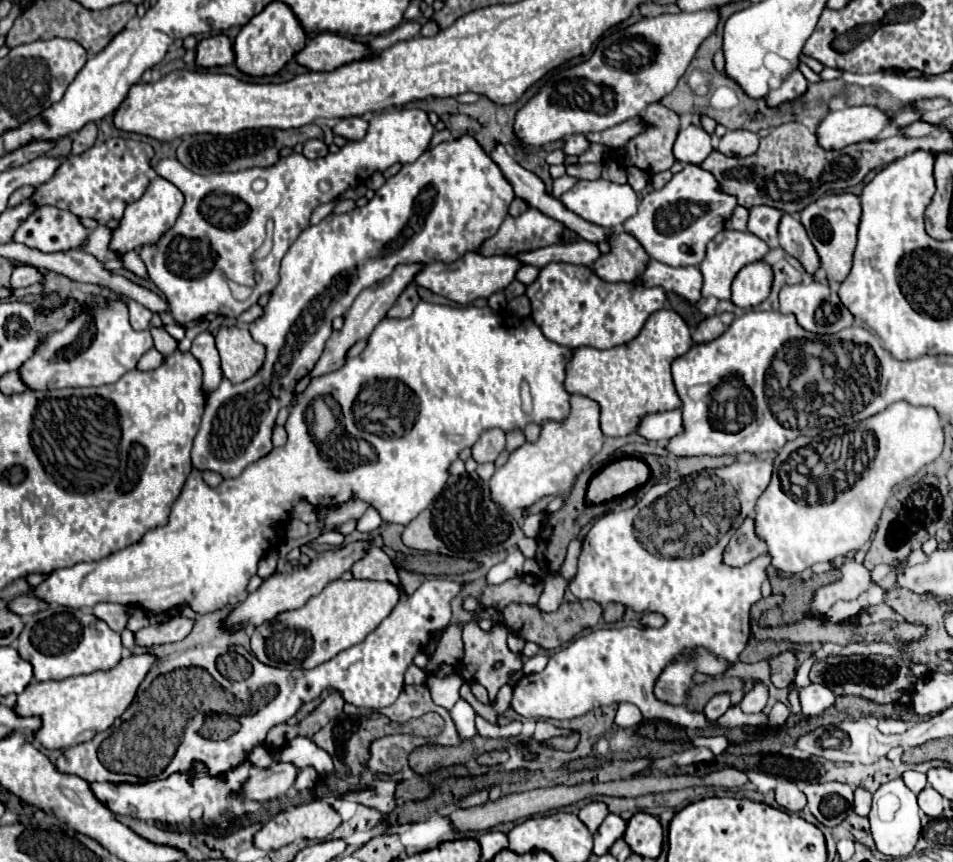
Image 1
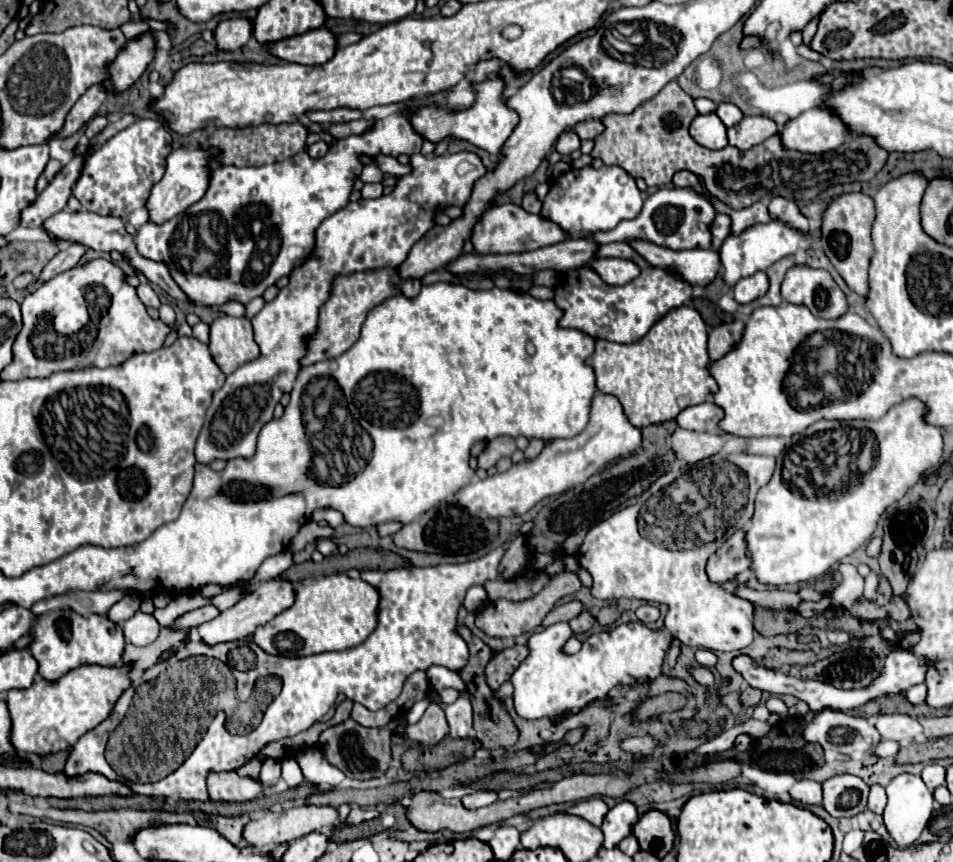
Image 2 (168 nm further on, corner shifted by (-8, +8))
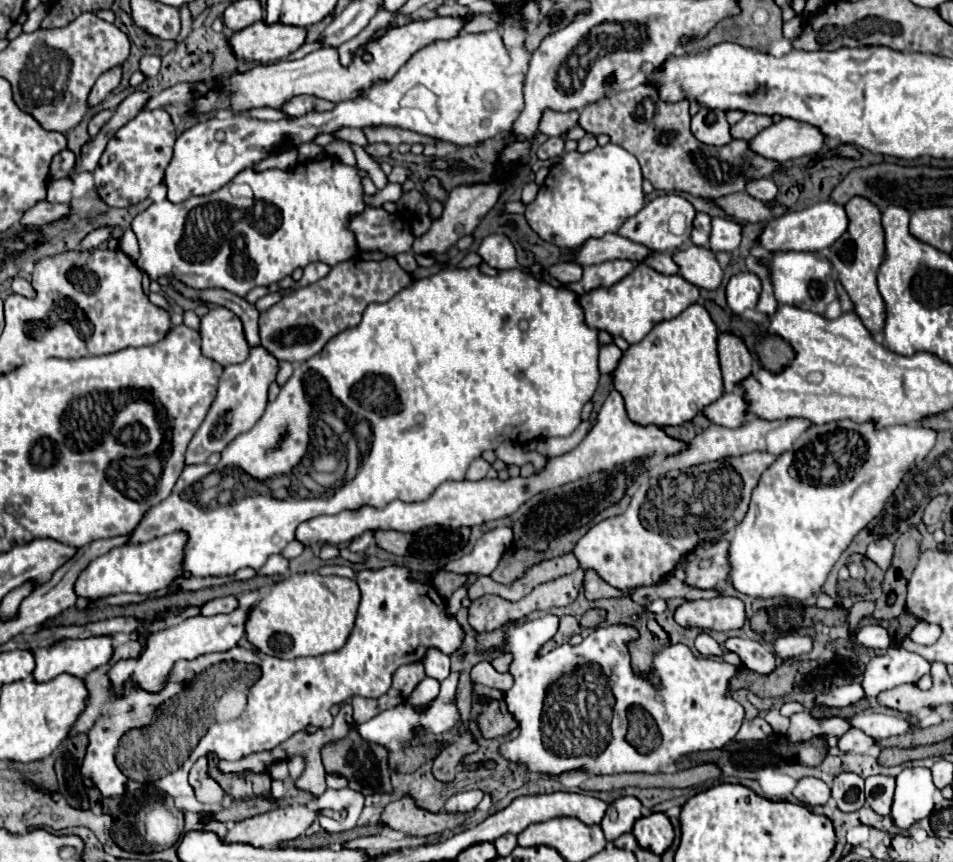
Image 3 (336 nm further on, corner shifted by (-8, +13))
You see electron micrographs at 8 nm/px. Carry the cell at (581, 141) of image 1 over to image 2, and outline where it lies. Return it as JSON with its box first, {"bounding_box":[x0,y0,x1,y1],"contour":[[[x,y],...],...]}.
{"bounding_box":[556,131,580,155],"contour":[[[566,131],[560,135],[558,143],[556,143],[556,149],[562,153],[562,155],[570,155],[572,151],[580,149],[580,137],[576,137],[576,133],[572,131]]]}

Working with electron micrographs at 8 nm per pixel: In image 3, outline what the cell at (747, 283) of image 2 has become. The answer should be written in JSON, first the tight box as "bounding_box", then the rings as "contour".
{"bounding_box":[726,272,762,316],"contour":[[[740,272],[740,274],[732,276],[728,286],[726,286],[728,308],[738,316],[748,312],[748,310],[754,310],[758,304],[760,290],[762,290],[762,284],[760,284],[756,274]]]}

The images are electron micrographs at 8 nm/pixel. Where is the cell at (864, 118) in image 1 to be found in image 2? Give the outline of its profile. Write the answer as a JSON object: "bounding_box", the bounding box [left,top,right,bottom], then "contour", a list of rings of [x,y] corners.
{"bounding_box":[782,109,852,153],"contour":[[[810,109],[782,127],[782,139],[788,149],[802,153],[824,153],[838,149],[852,133],[828,113],[828,109]]]}

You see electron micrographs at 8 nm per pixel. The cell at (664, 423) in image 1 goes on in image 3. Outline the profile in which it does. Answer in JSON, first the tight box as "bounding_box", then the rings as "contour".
{"bounding_box":[704,390,748,428],"contour":[[[736,390],[732,394],[724,394],[720,400],[710,404],[704,410],[704,414],[714,424],[722,424],[726,428],[738,428],[748,418],[748,402],[744,400],[742,392]]]}

